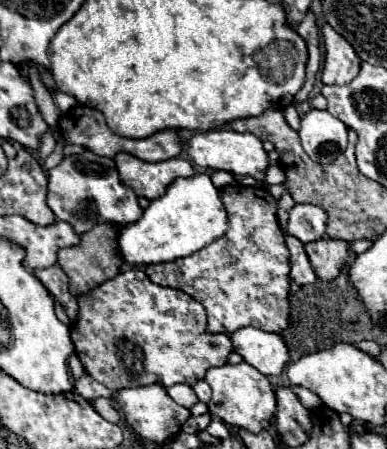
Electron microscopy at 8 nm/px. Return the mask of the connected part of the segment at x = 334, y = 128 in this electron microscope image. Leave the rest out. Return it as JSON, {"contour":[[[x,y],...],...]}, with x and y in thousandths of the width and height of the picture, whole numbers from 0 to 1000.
{"contour":[[[798,245],[773,285],[778,325],[824,365],[860,361],[897,330],[897,281],[845,245]]]}

